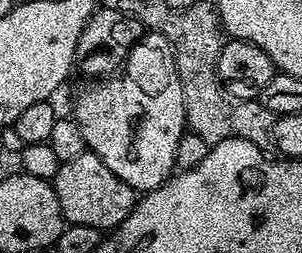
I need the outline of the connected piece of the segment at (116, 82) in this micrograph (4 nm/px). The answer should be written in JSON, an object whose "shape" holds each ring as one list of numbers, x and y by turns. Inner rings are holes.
{"shape":[[145,31,140,41,132,47,127,63,132,64,136,71,136,80,121,74,93,79,89,88,75,93,74,119,78,130,82,130,85,149,102,158,106,167,114,170,114,174,118,174,118,178,122,178,122,182,126,182,126,186,130,186,133,192,143,194,161,188,176,168,178,142,186,131,182,82,178,82,178,70,170,42,162,38,162,34]]}

